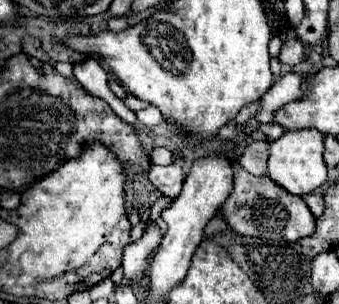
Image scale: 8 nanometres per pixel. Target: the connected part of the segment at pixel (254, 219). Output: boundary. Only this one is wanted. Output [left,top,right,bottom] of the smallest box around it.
[219,162,315,242]

